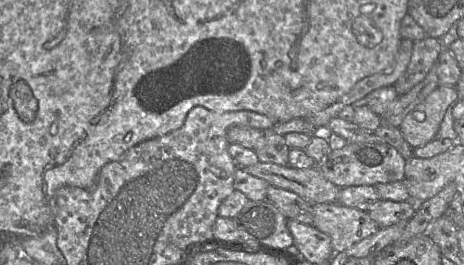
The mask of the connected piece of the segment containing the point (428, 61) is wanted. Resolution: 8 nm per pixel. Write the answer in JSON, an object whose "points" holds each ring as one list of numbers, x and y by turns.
{"points":[[428,36,423,40,413,42,410,62,405,72,393,85,398,96,409,92,424,80,433,65,438,61,443,48,445,48,440,39]]}

